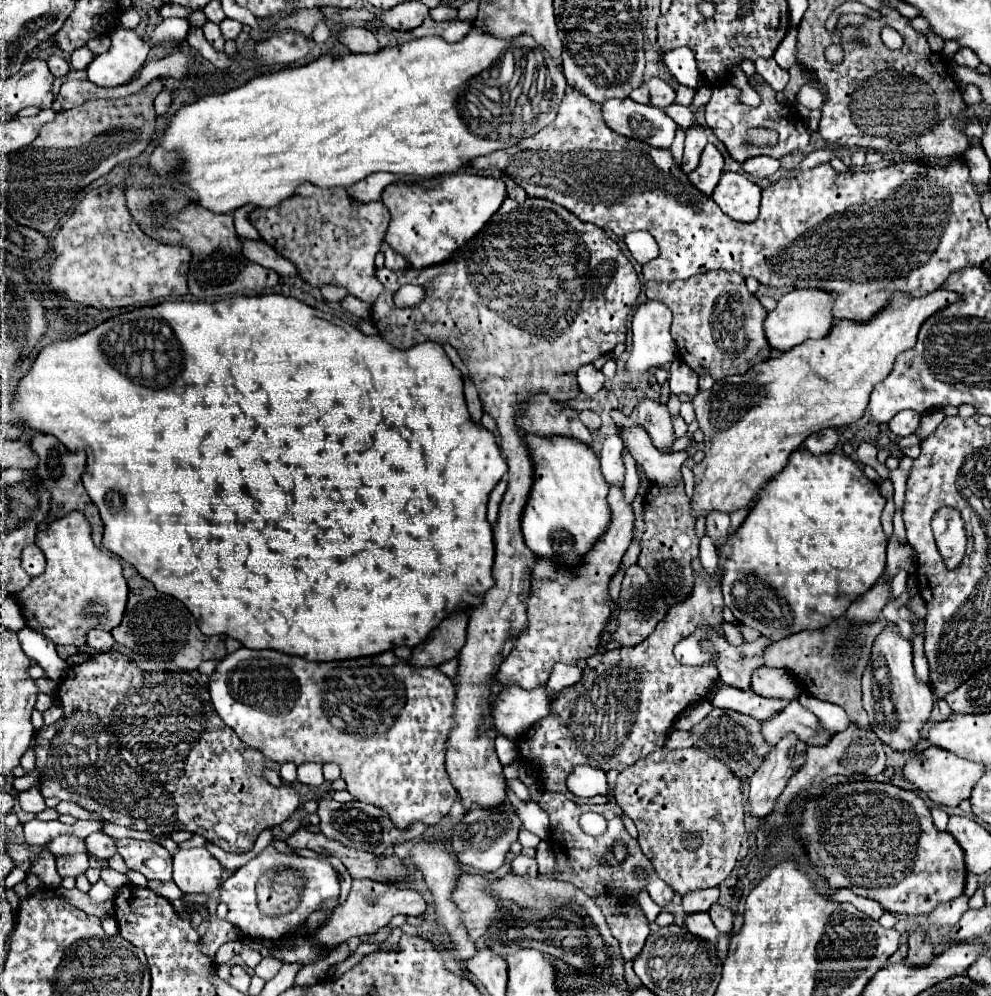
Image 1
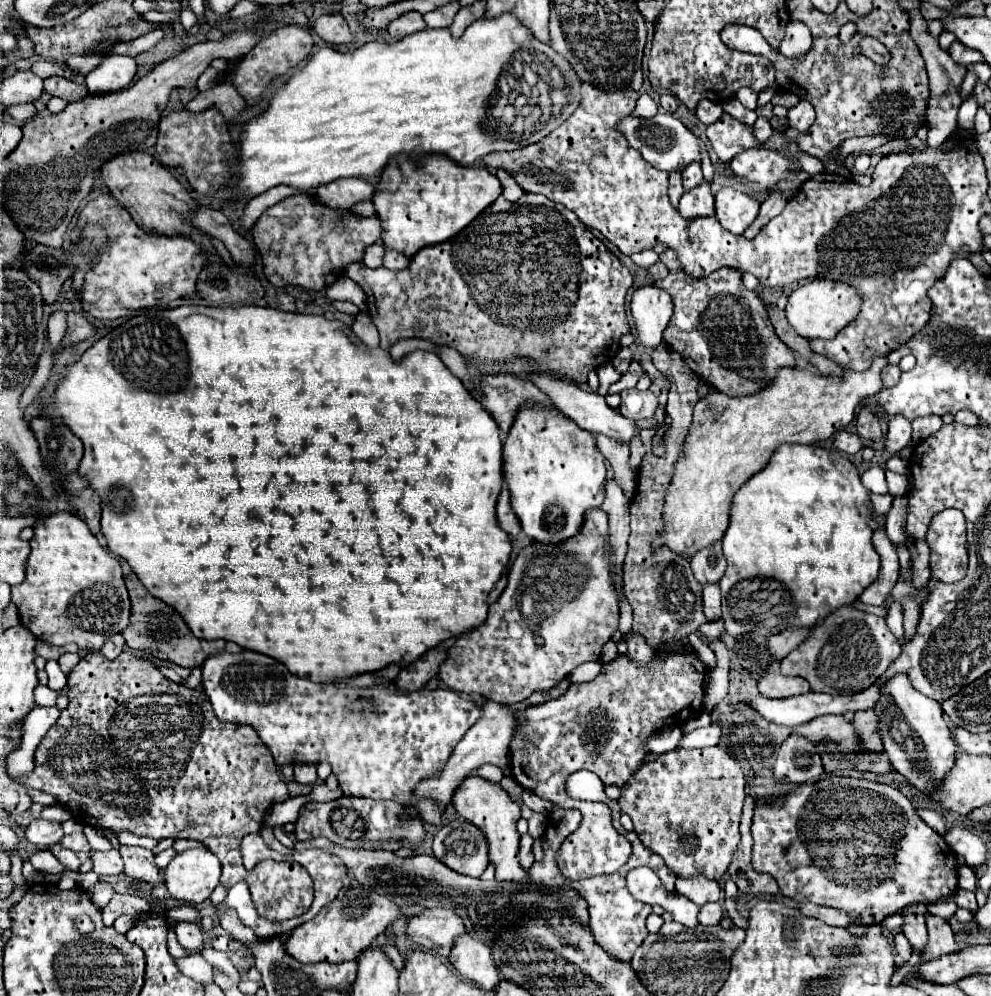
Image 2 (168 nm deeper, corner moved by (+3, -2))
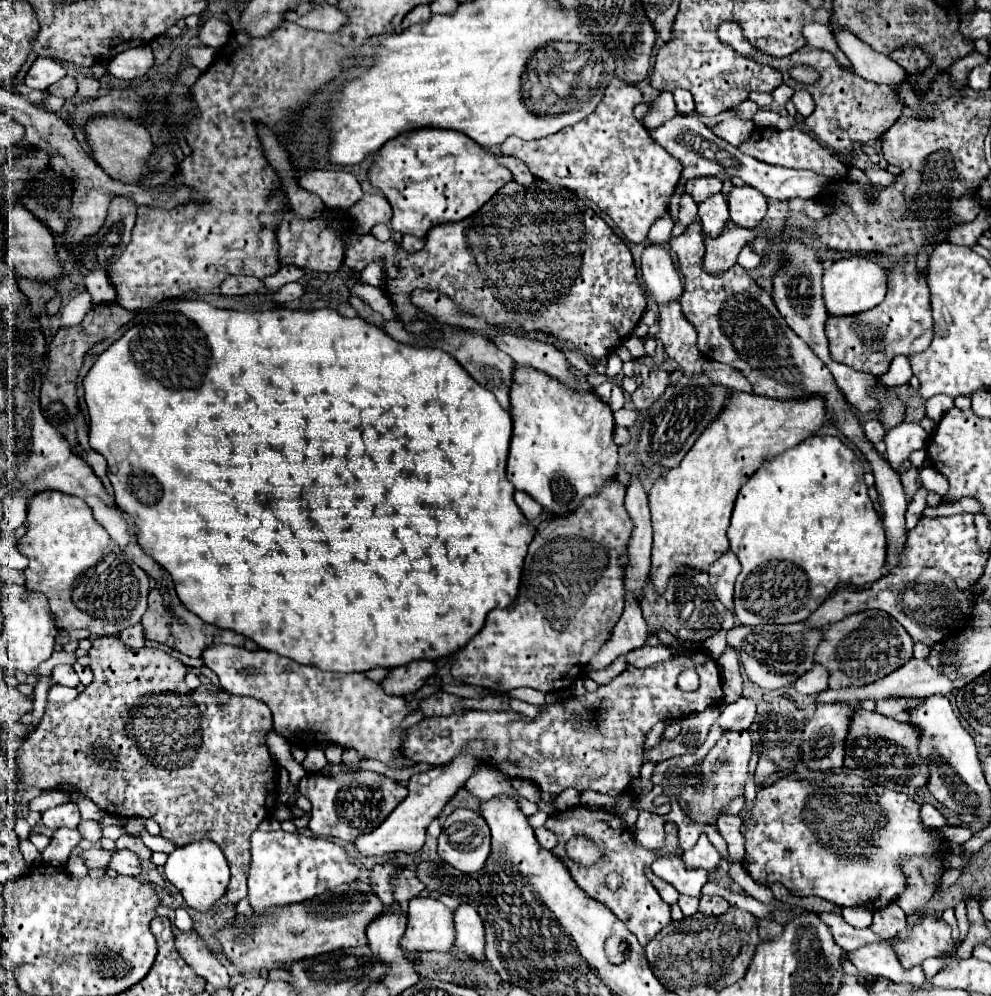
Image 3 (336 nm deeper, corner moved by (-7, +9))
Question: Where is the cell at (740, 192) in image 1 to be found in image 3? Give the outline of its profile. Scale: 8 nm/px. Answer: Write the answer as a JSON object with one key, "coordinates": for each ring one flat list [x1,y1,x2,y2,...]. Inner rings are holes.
{"coordinates":[[750,186,732,188,732,192,728,194,730,218,740,228,756,228,766,216,766,206,768,202,764,194]]}

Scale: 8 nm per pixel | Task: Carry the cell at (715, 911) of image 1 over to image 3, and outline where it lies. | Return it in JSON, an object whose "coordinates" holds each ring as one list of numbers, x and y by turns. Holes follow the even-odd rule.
{"coordinates":[[702,896,698,912,718,916,718,914,724,914,728,908,730,908,730,904,724,898,720,898,720,896]]}

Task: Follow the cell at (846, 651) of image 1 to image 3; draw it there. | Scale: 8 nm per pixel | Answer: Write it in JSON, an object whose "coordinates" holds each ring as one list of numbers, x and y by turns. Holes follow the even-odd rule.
{"coordinates":[[864,610,832,624,826,630,824,642,816,652,816,664,830,670,830,688,834,690,866,686,904,666,912,658,912,646,914,642,908,632,888,612]]}

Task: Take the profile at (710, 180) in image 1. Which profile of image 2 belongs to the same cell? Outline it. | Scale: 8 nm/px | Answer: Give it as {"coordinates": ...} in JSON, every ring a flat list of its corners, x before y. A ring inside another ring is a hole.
{"coordinates":[[702,181,700,185,688,189,678,205,682,217,706,217,714,213,714,197,710,193,710,181]]}

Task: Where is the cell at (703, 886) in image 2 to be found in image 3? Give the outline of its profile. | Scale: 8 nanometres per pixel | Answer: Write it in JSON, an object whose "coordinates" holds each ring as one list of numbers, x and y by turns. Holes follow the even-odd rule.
{"coordinates":[[702,834,696,842,694,848,690,848,688,852,684,852,684,862,688,868,704,868,708,872,712,872,716,868,716,864,720,862,720,854,714,848,714,844,708,840,706,834]]}

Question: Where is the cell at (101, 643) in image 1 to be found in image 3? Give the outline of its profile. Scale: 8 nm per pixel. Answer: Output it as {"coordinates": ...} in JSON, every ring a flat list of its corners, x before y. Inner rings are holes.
{"coordinates":[[134,624,134,626,126,628,126,630,120,634,120,638,122,638,122,642,126,642,126,646,130,646,130,648,142,648,142,646,146,644,142,624]]}

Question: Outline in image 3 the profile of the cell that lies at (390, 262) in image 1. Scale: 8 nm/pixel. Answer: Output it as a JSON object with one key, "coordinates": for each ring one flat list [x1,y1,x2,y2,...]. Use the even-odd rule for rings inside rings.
{"coordinates":[[406,234,406,236,402,238,402,242,400,242,400,246,402,246,406,252,418,252,418,250,424,248,424,244,426,244,424,238,416,238,416,236,412,236,412,234]]}

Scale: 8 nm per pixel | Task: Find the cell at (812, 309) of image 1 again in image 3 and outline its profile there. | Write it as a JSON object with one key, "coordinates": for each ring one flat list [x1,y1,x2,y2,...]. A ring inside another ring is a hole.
{"coordinates":[[848,256,834,262,826,270,822,284,824,284,824,302,830,314,834,316,858,314,878,306,884,300,886,286,888,286,888,270,864,256]]}

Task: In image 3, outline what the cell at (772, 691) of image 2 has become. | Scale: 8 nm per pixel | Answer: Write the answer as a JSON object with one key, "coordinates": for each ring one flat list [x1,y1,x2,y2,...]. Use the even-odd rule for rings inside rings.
{"coordinates":[[816,664,808,674,804,674,804,678,800,678,800,682,796,682,794,688,800,694,820,694,828,690,828,678,830,678,828,668]]}

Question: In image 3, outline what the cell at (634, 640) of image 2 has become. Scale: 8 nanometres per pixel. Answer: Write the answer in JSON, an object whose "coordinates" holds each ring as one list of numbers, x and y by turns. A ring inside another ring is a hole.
{"coordinates":[[644,646,640,650,634,650,632,654,626,654,626,662,636,666,636,668,648,668,654,666,656,662,664,662,672,658,672,652,666,646]]}

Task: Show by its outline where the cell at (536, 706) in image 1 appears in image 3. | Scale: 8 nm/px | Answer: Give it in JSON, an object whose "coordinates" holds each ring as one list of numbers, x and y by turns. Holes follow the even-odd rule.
{"coordinates":[[470,742,468,750,456,756,448,766,436,766,430,772,414,774,408,780,408,792,410,792,408,798,384,820,382,826,378,826,370,834,360,834,360,838,356,838,354,842,354,850,362,856,384,856,392,852,406,852,406,854,418,852,426,842,428,824,442,812,442,808,458,792,458,788,466,784,474,768,480,766,480,758,476,758,476,754,480,752,480,746,484,746,484,742]]}

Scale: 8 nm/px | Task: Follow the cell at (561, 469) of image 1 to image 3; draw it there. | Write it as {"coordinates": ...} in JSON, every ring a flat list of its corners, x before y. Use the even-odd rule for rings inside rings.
{"coordinates":[[516,366,512,372,512,388,510,388,510,416,512,416,512,440,506,474,508,480,530,494,536,502,540,502,546,510,552,510,558,516,572,514,584,496,596,494,606,482,610,482,618,468,618,446,612,440,614,434,614,418,608,404,600,400,592,386,586,382,586,374,576,370,578,382,582,386,568,388,556,378,550,378,546,372,528,366]]}

